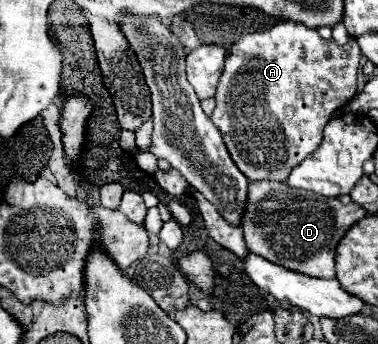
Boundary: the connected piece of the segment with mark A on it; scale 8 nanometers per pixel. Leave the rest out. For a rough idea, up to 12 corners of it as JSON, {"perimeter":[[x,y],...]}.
{"perimeter":[[276,21],[226,57],[210,121],[288,181],[354,99],[360,49]]}

